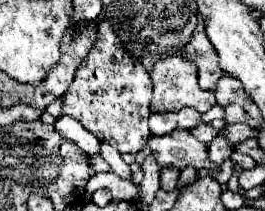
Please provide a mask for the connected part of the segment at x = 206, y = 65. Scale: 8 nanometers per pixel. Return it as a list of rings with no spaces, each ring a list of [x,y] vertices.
[[[200,18],[198,26],[196,26],[196,30],[194,30],[194,34],[192,34],[192,38],[190,38],[190,42],[188,42],[188,46],[184,48],[182,54],[198,66],[198,78],[200,78],[200,86],[204,90],[214,90],[216,88],[216,82],[222,76],[228,76],[218,66],[216,50],[210,44],[210,40],[208,40],[208,36],[204,32],[202,18]]]

